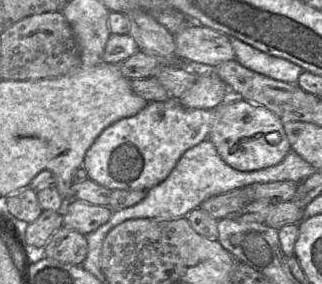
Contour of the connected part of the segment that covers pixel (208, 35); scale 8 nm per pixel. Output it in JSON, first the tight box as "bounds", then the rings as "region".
{"bounds":[174,23,236,67],"region":[[[194,23],[174,35],[175,56],[183,62],[212,67],[236,59],[229,36]]]}

